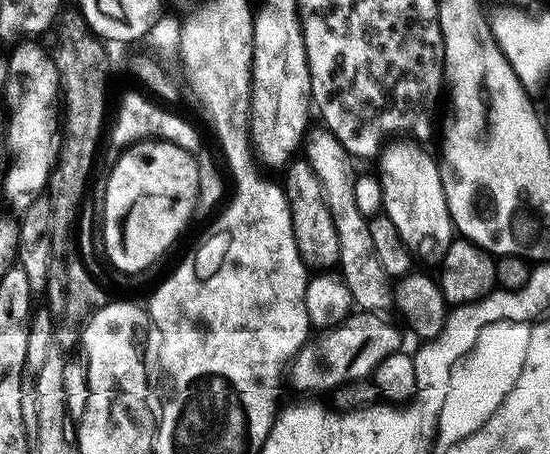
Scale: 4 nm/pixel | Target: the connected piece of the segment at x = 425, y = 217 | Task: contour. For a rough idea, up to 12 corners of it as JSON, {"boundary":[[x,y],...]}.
{"boundary":[[414,140],[377,159],[384,216],[438,264],[456,231],[438,162]]}

